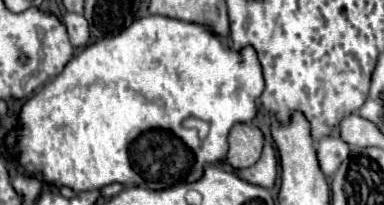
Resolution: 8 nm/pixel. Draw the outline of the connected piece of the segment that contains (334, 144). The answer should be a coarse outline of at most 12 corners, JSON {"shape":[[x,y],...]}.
{"shape":[[326,136],[316,146],[320,168],[332,176],[348,158],[348,144]]}

